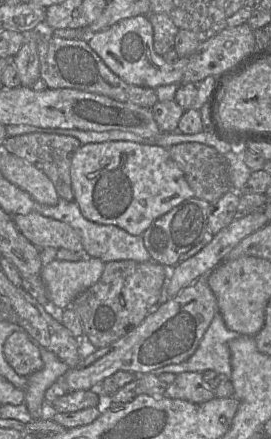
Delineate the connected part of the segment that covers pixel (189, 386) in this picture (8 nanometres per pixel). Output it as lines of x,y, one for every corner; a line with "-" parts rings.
183,372
169,384
165,397
192,403
204,403
215,398
215,393
206,387
200,372

